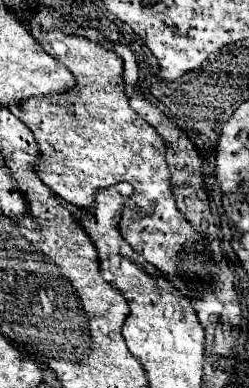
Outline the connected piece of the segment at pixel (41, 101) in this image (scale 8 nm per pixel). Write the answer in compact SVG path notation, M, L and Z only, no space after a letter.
M31 27L31 35L39 41L39 45L57 61L61 61L75 77L75 87L61 95L41 95L41 97L29 97L23 103L17 105L19 119L31 129L37 151L41 155L39 165L35 165L35 173L41 177L41 181L55 191L65 201L73 203L75 207L89 207L93 205L93 193L97 189L105 189L109 185L127 181L133 185L135 193L129 197L129 209L125 205L119 231L125 237L125 241L145 257L151 265L155 265L165 279L171 281L175 289L179 289L185 297L193 297L193 293L199 291L201 283L189 281L189 275L211 275L217 269L217 263L201 253L201 245L183 247L183 229L191 229L191 225L185 221L185 217L175 209L175 199L169 185L169 169L165 165L165 143L161 137L157 137L155 129L147 125L133 109L129 107L129 99L125 95L123 85L123 61L113 51L101 47L99 43L93 43L79 35L67 35L61 29L41 29Z

